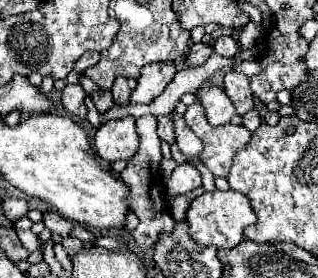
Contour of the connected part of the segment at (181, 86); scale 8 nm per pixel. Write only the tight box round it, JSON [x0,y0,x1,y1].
[101,54,260,126]

